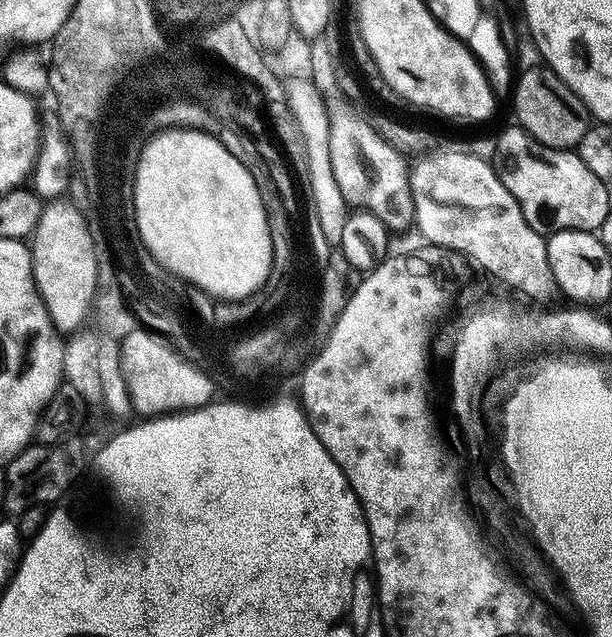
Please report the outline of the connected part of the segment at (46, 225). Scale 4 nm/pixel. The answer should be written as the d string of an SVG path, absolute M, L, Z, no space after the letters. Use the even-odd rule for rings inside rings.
M49 201L40 214L36 231L30 235L30 249L36 290L48 309L50 320L61 332L78 329L87 320L88 309L93 309L97 297L98 257L94 230L88 226L85 213L71 201Z

